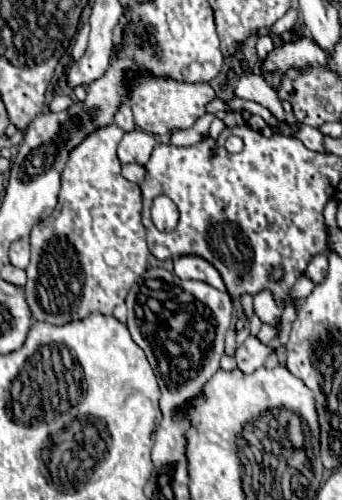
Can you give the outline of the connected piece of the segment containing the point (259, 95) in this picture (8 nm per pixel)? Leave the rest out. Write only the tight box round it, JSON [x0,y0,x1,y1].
[234,59,296,123]

